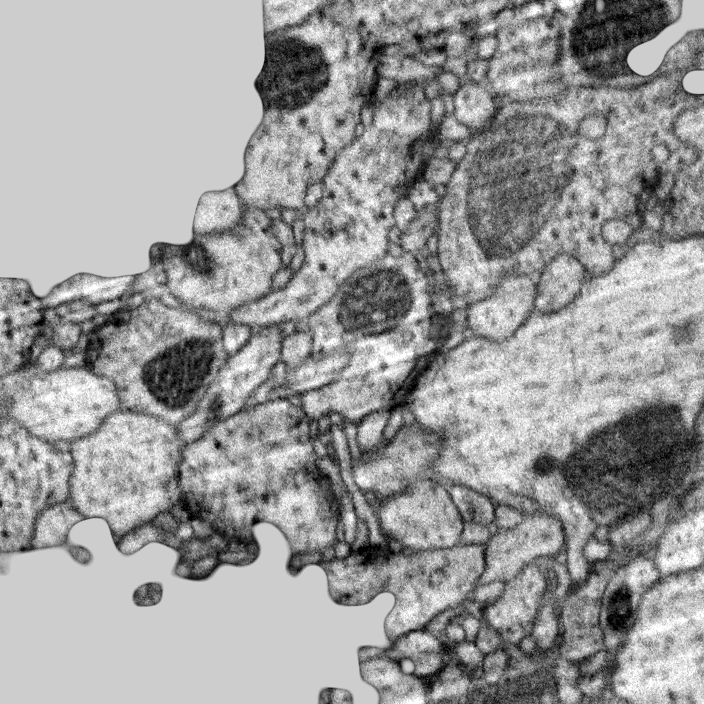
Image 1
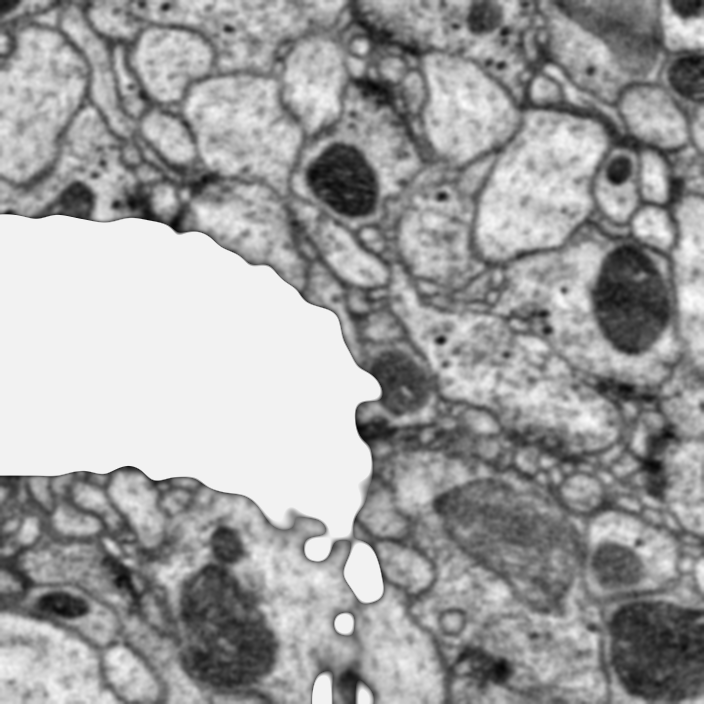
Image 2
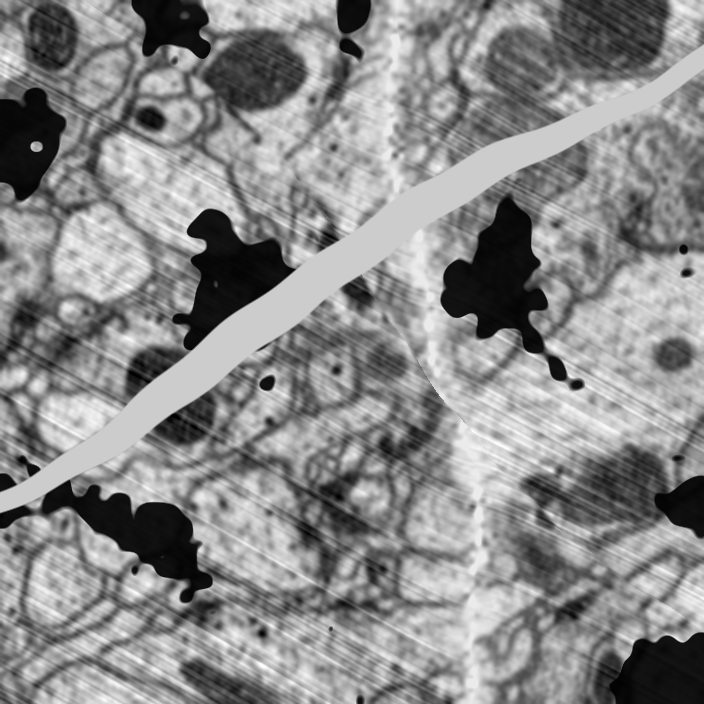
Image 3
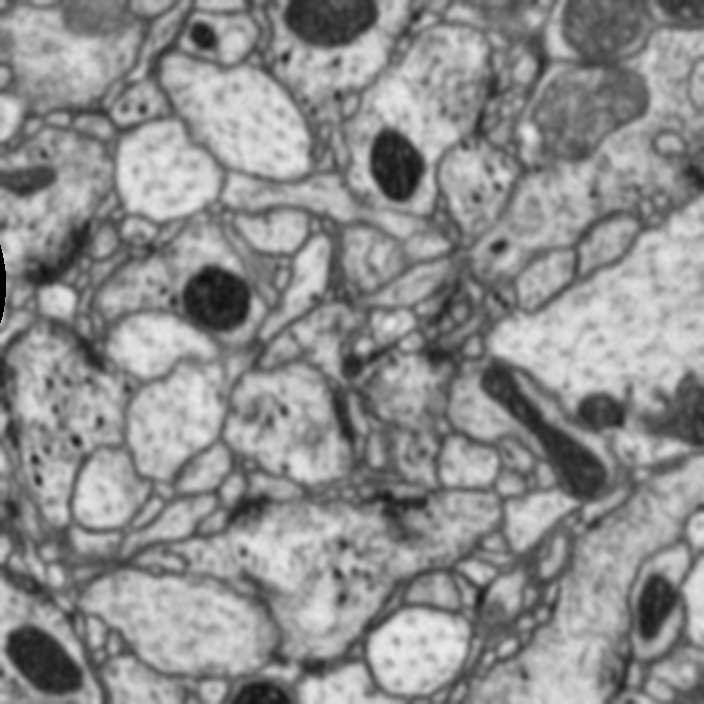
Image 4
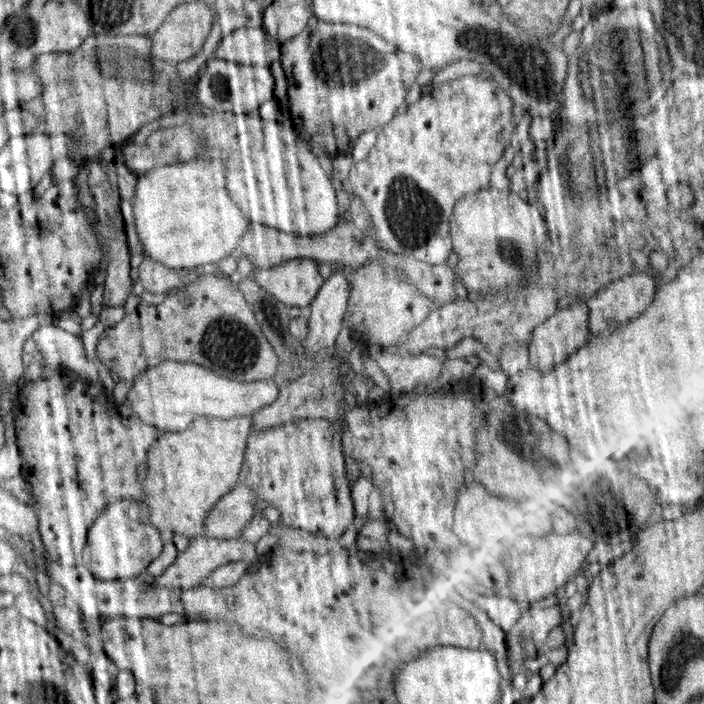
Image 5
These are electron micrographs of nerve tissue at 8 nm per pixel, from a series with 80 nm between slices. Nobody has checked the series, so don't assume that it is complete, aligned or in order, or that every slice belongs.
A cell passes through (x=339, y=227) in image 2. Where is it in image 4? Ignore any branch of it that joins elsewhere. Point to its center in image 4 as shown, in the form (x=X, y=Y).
(x=311, y=265)

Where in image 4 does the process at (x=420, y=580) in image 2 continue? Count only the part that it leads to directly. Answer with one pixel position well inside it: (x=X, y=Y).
(x=606, y=242)

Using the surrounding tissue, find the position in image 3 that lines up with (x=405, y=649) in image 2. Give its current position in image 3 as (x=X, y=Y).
(x=619, y=297)

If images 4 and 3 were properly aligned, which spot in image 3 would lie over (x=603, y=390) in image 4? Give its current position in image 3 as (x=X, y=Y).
(x=550, y=472)

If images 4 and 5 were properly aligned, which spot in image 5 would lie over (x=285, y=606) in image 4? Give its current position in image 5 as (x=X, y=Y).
(x=293, y=655)

